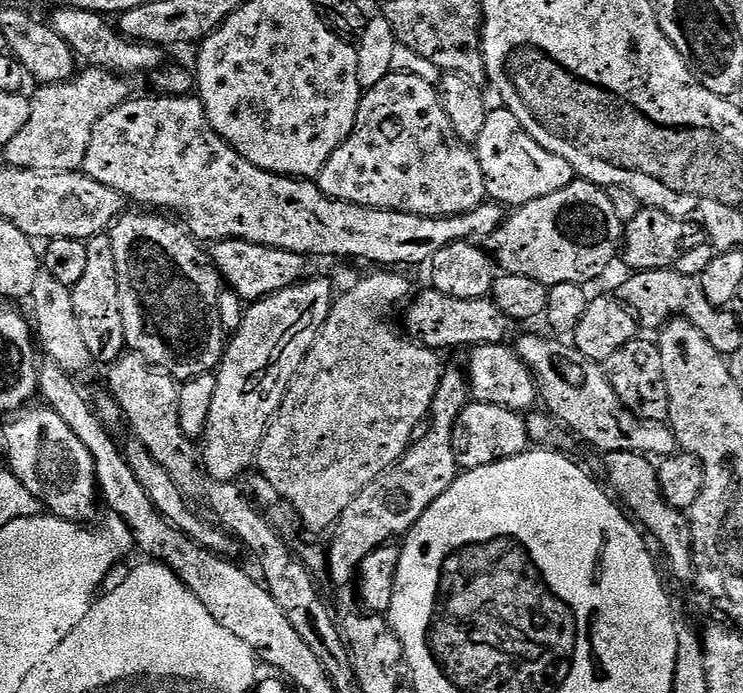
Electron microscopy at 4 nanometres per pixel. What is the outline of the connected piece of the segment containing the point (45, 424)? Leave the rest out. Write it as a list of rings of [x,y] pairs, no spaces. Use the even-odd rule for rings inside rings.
[[[54,408],[48,410],[48,416],[20,416],[10,423],[4,430],[4,448],[8,454],[7,467],[51,515],[63,520],[83,521],[84,496],[95,497],[98,492],[94,458],[90,458],[90,450],[82,446],[82,438],[70,430]]]

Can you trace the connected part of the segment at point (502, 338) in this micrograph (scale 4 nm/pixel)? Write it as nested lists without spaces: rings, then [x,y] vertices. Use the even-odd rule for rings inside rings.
[[[435,290],[427,291],[420,297],[417,295],[407,305],[408,313],[404,316],[403,331],[416,343],[433,350],[441,350],[440,348],[471,350],[483,344],[502,344],[509,339],[507,336],[514,328],[514,321],[506,314],[502,314],[502,310],[498,310],[498,306],[491,298],[463,300],[450,298]]]

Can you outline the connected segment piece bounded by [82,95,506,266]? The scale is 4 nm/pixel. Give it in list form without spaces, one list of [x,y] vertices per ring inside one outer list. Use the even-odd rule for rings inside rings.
[[[173,96],[163,98],[164,100],[136,100],[129,99],[128,103],[118,106],[106,118],[98,122],[94,134],[90,138],[90,146],[84,159],[83,173],[85,176],[97,180],[102,186],[110,186],[118,195],[127,198],[129,201],[137,200],[140,204],[149,204],[149,209],[162,210],[158,208],[169,208],[172,212],[177,212],[181,216],[183,227],[197,241],[217,242],[219,240],[245,240],[254,242],[262,246],[271,248],[281,248],[287,252],[296,252],[305,258],[312,256],[349,256],[352,260],[369,260],[372,266],[396,266],[392,264],[424,264],[427,265],[438,254],[438,250],[454,243],[484,242],[503,227],[506,221],[506,208],[503,204],[495,202],[485,202],[479,204],[472,212],[467,212],[465,216],[419,216],[418,214],[406,214],[405,212],[384,212],[380,208],[363,208],[357,204],[347,204],[341,200],[332,200],[326,194],[322,194],[319,183],[313,182],[308,178],[293,178],[290,176],[278,176],[274,172],[263,172],[258,166],[254,166],[244,156],[240,155],[235,148],[228,145],[220,135],[212,129],[212,124],[208,120],[208,115],[204,109],[204,104],[199,98],[187,96]]]

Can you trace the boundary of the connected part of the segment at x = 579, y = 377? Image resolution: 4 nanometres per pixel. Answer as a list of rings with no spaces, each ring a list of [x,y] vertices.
[[[524,336],[520,341],[515,341],[514,347],[522,362],[532,371],[532,376],[536,379],[536,391],[539,399],[542,404],[549,408],[545,409],[561,425],[564,423],[574,435],[581,436],[590,447],[597,448],[600,454],[639,452],[640,455],[649,458],[677,455],[676,435],[673,434],[671,427],[667,423],[649,424],[637,419],[614,394],[614,386],[610,386],[608,373],[601,365],[594,363],[590,358],[586,358],[586,354],[582,354],[571,343],[560,338],[544,336]]]

